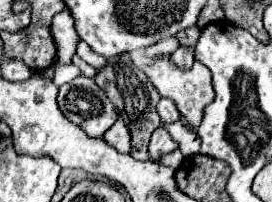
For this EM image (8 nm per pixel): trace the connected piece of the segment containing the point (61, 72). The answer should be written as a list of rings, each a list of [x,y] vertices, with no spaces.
[[[61,65],[61,67],[55,67],[55,73],[53,73],[53,83],[59,87],[59,85],[69,83],[69,81],[71,81],[71,79],[75,79],[77,75],[81,75],[77,67],[73,67],[73,65]]]

